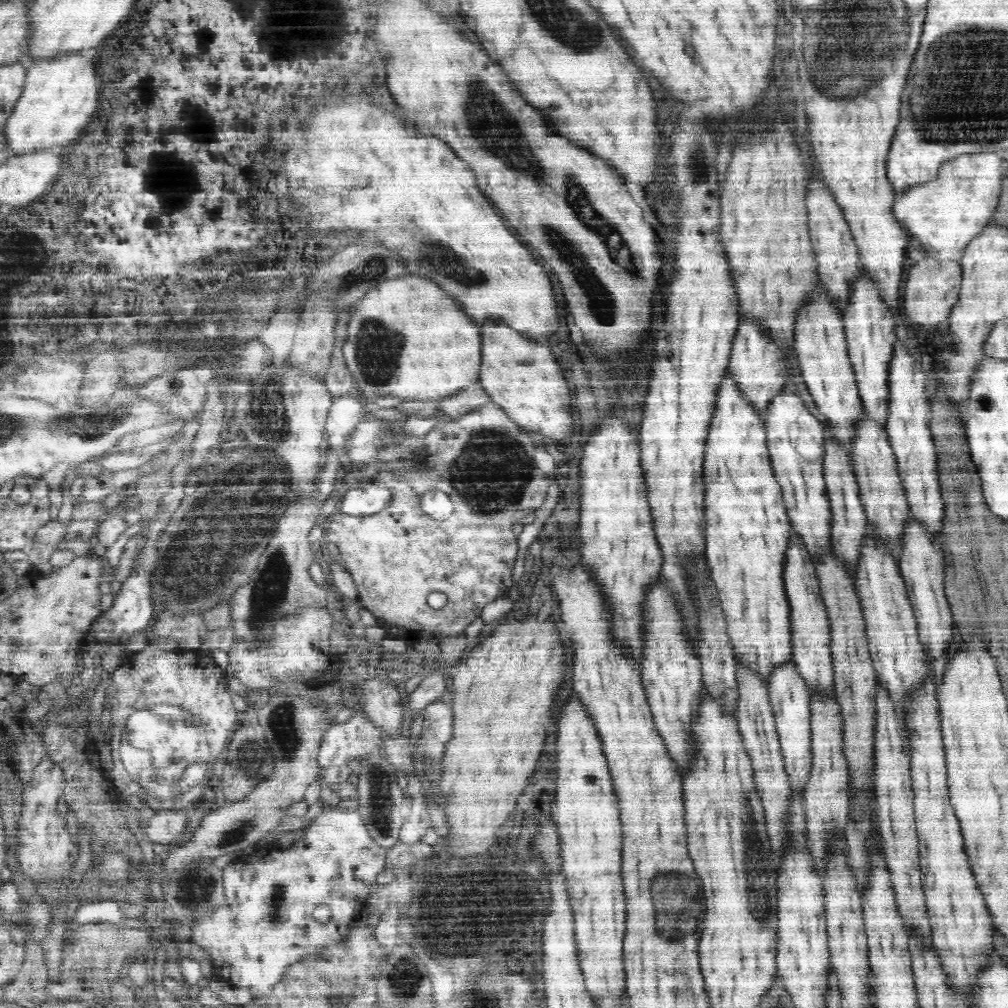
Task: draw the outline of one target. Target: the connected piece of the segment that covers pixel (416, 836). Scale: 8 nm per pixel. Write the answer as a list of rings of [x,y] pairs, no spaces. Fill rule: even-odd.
[[[416,794],[416,796],[408,799],[411,804],[411,811],[408,818],[405,818],[400,833],[401,842],[404,845],[421,842],[423,836],[426,836],[430,830],[434,830],[434,822],[432,822],[432,814],[430,814],[426,798]]]

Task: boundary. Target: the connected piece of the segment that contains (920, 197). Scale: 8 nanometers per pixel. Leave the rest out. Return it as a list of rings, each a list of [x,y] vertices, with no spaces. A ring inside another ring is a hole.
[[[980,152],[980,154],[962,154],[947,160],[939,170],[938,176],[930,182],[909,188],[894,203],[894,214],[898,220],[909,228],[911,241],[907,248],[908,262],[913,263],[922,257],[936,259],[953,258],[961,260],[965,248],[982,231],[989,228],[994,214],[999,207],[1000,192],[1004,178],[1004,162],[996,152]]]

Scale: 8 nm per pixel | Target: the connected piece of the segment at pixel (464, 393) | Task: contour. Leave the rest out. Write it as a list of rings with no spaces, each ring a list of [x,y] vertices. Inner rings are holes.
[[[480,380],[440,399],[440,408],[443,410],[443,414],[447,414],[450,421],[458,418],[461,414],[490,404],[498,406],[493,402],[492,397]]]

